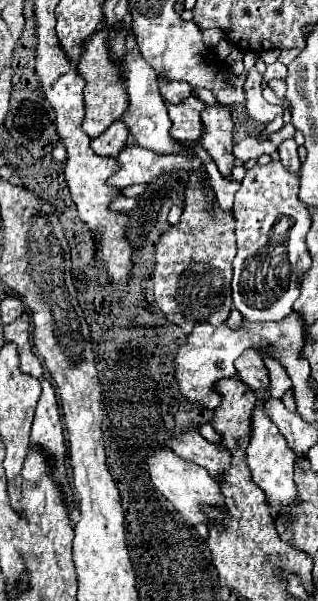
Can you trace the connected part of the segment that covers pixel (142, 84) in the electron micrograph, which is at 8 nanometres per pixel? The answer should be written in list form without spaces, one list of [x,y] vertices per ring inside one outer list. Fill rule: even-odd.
[[[131,48],[125,56],[127,60],[127,90],[129,90],[129,110],[123,114],[123,122],[127,124],[129,132],[135,136],[137,144],[143,148],[149,148],[157,154],[181,154],[185,158],[193,158],[193,148],[185,146],[179,140],[171,138],[171,118],[167,114],[165,98],[159,92],[159,78],[157,72],[143,60],[139,50]]]

